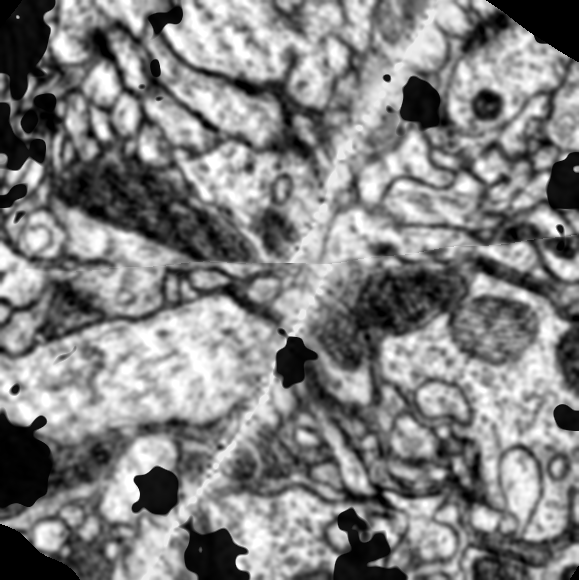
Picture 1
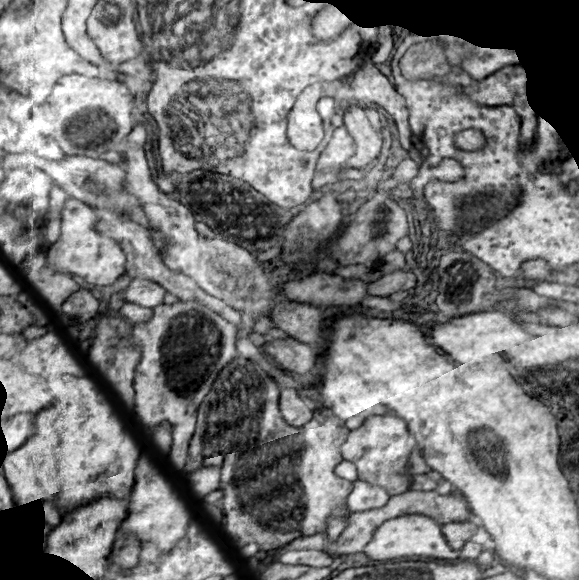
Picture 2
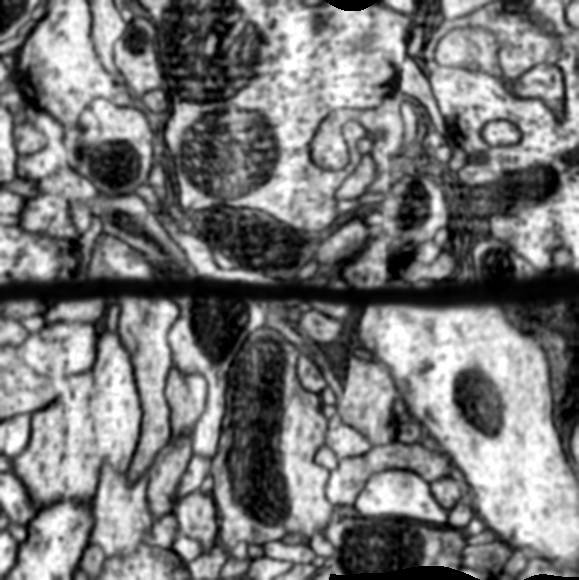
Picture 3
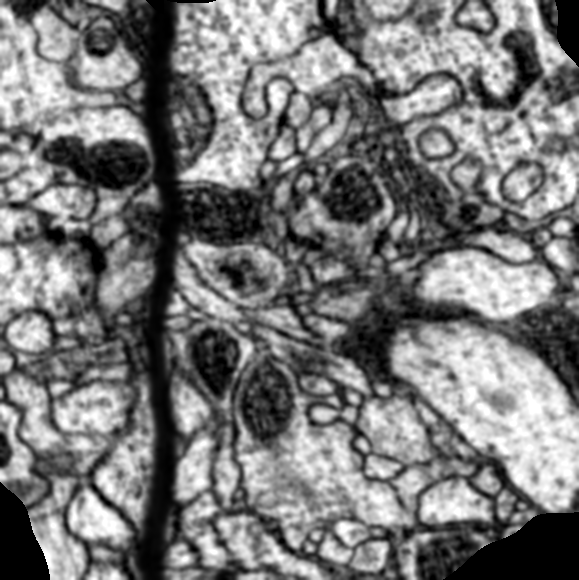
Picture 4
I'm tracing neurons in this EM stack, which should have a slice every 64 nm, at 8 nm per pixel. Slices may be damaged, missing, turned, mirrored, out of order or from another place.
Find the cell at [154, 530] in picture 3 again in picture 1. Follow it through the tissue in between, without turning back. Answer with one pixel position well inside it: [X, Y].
[102, 84]

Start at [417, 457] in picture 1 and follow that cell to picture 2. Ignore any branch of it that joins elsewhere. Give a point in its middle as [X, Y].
[341, 147]

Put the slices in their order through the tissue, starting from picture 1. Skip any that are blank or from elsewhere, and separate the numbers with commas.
1, 2, 3, 4

